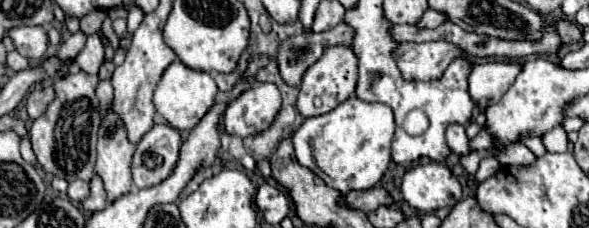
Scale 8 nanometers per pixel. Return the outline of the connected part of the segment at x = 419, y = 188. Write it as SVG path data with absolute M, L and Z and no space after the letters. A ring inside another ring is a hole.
M428 162L406 170L400 192L412 208L434 212L444 206L454 206L462 196L462 186L444 164Z

